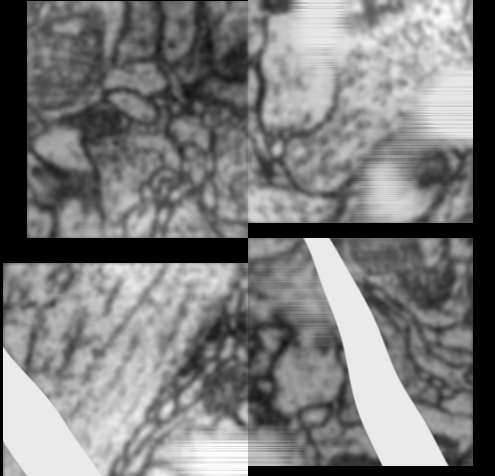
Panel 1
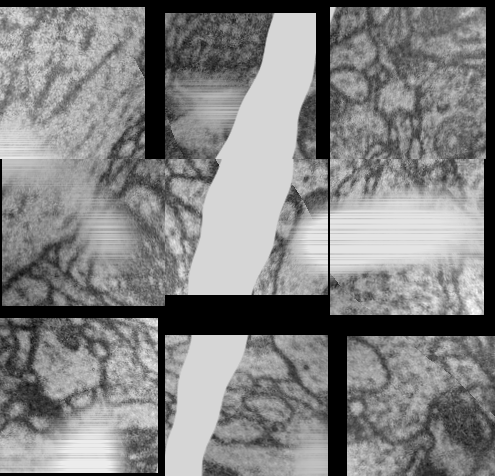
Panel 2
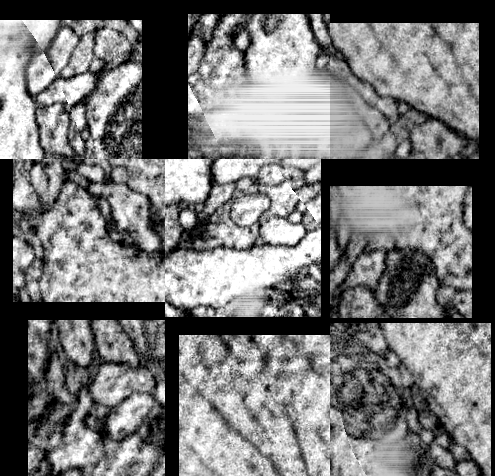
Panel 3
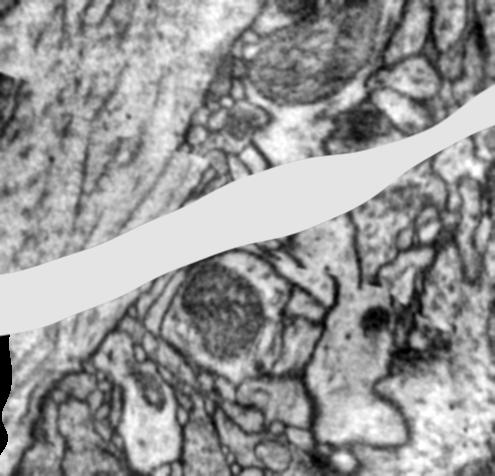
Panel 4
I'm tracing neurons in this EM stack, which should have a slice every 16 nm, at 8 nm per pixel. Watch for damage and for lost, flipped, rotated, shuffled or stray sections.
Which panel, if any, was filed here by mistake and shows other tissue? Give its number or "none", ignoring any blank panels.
none

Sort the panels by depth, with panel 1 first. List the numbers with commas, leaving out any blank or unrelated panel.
1, 2, 3, 4

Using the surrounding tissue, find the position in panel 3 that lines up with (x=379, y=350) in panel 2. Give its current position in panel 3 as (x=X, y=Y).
(x=461, y=194)

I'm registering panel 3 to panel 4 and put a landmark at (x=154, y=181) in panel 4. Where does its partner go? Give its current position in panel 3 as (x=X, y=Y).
(x=377, y=34)

